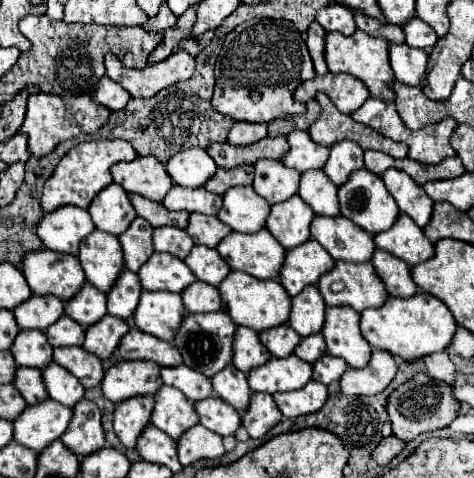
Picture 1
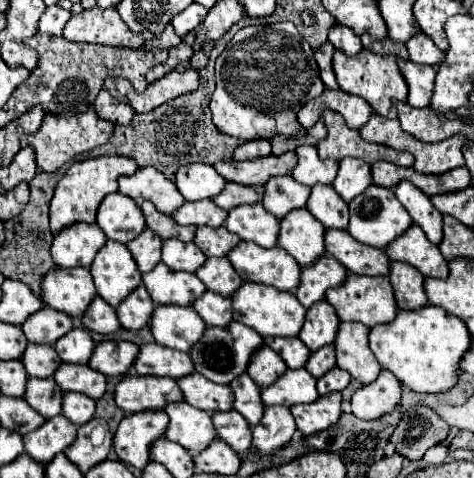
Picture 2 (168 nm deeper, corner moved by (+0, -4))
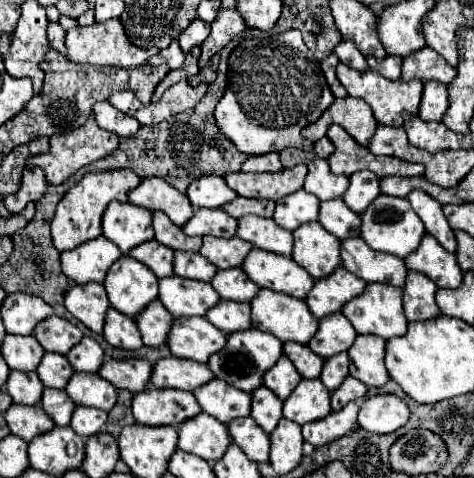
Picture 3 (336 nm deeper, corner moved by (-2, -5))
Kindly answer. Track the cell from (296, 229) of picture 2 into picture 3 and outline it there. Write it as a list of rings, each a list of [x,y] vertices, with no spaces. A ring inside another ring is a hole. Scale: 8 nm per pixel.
[[[306,222],[298,226],[294,232],[294,250],[292,258],[314,278],[324,278],[332,274],[340,266],[340,240],[334,238],[334,234],[328,234],[328,230],[320,222]]]

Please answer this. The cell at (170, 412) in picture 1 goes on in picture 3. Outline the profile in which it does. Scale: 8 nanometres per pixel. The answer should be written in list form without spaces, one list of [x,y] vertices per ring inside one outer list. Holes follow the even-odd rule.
[[[206,412],[178,424],[178,448],[204,458],[206,462],[222,458],[228,444],[230,434],[226,424],[210,418]]]

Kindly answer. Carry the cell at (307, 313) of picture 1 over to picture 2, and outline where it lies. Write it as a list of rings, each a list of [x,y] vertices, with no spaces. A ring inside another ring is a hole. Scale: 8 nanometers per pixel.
[[[318,301],[306,313],[306,323],[300,331],[300,339],[306,343],[310,351],[322,349],[324,345],[332,345],[336,341],[340,319],[328,301]]]

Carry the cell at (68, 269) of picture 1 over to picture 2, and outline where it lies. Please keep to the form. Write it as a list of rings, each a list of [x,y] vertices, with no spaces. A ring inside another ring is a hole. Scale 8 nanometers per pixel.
[[[54,269],[42,281],[42,299],[52,309],[64,311],[70,317],[82,317],[96,297],[96,287],[90,269]]]

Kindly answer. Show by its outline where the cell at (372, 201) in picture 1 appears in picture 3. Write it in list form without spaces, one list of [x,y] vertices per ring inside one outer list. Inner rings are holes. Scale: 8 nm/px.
[[[380,194],[362,214],[360,214],[362,226],[360,226],[360,238],[378,252],[386,252],[386,254],[394,254],[398,258],[406,258],[412,250],[416,250],[416,246],[420,244],[422,236],[426,234],[422,220],[418,218],[418,214],[412,210],[410,202],[406,198],[394,198],[394,196],[386,196]]]

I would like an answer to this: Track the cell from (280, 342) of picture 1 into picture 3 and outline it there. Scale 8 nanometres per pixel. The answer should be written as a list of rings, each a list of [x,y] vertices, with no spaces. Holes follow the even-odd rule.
[[[286,342],[284,344],[284,356],[292,360],[296,370],[300,372],[302,378],[318,378],[324,366],[324,360],[318,358],[308,346],[298,344],[298,342]]]

